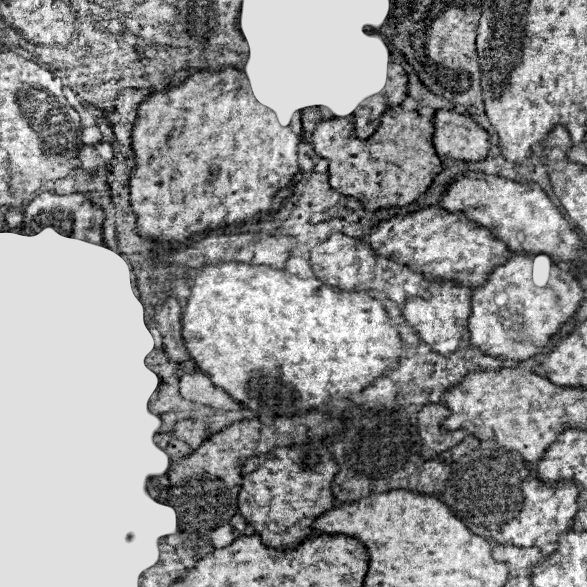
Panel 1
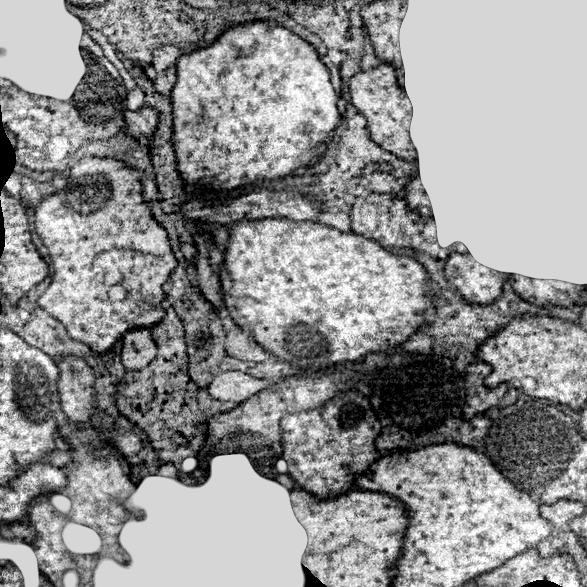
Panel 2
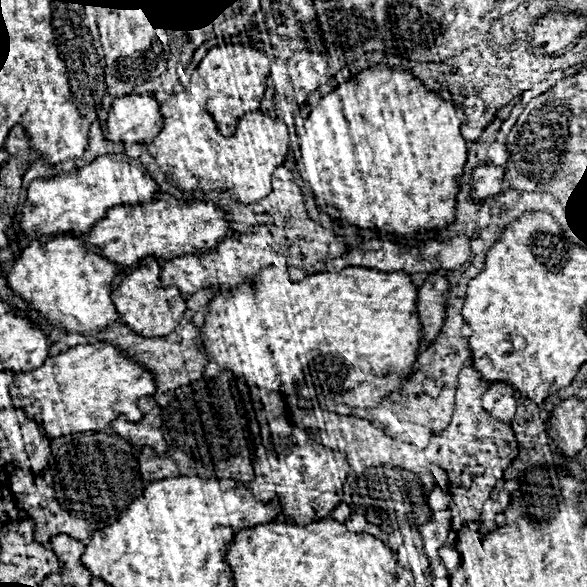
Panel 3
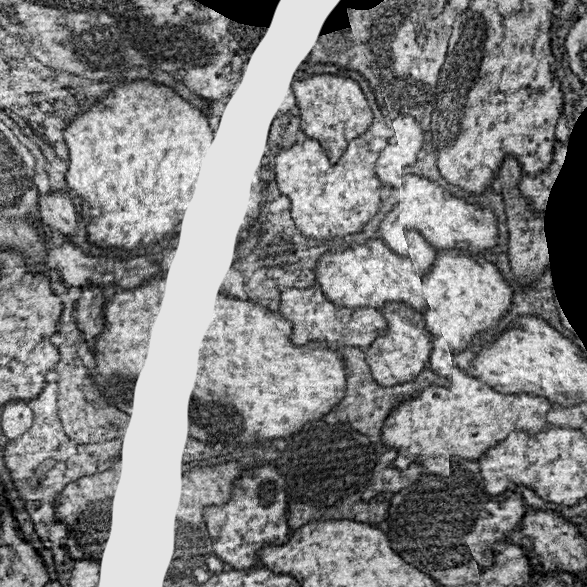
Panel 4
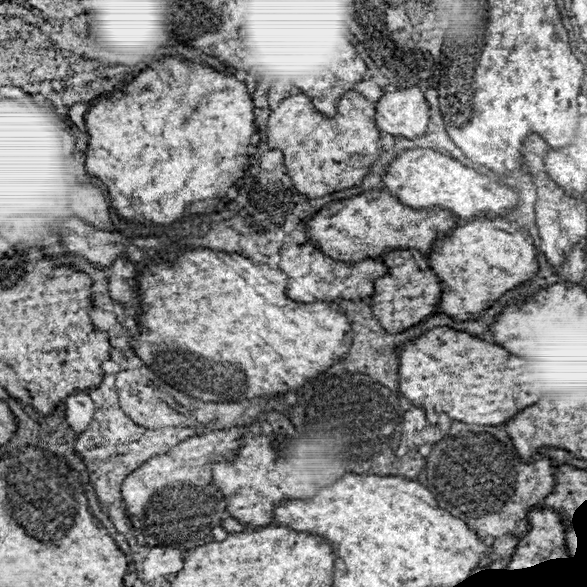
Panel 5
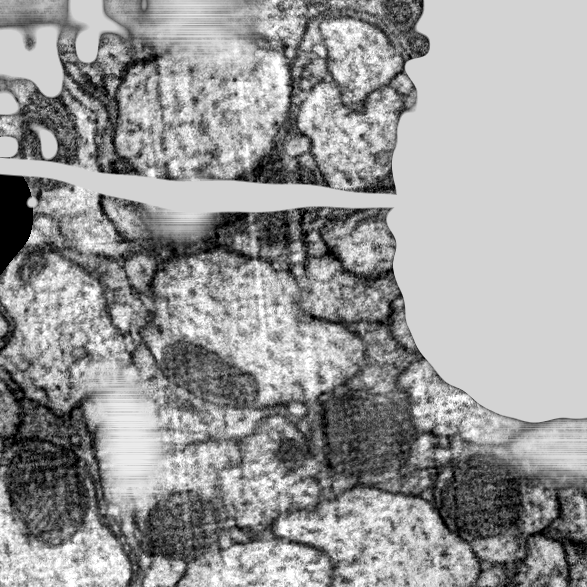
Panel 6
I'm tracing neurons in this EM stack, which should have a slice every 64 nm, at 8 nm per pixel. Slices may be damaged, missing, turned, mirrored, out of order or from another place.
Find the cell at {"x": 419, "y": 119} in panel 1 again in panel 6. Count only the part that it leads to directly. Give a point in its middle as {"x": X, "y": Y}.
{"x": 352, "y": 150}

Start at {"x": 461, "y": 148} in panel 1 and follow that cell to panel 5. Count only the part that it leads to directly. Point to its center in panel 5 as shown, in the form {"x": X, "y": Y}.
{"x": 404, "y": 112}

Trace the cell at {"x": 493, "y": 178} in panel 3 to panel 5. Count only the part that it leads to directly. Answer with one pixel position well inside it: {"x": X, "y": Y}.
{"x": 89, "y": 204}

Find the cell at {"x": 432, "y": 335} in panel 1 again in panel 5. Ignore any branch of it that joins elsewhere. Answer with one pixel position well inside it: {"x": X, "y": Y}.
{"x": 408, "y": 295}

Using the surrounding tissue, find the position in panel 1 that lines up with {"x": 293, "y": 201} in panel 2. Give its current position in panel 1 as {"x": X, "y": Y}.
{"x": 250, "y": 243}

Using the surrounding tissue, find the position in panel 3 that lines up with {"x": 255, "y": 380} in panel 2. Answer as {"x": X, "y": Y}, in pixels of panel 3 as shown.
{"x": 370, "y": 412}

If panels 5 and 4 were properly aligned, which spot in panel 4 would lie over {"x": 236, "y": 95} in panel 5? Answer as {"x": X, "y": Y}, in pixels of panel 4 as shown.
{"x": 201, "y": 119}

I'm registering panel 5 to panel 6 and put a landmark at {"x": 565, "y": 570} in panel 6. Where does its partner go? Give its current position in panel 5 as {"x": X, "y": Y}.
{"x": 561, "y": 540}

